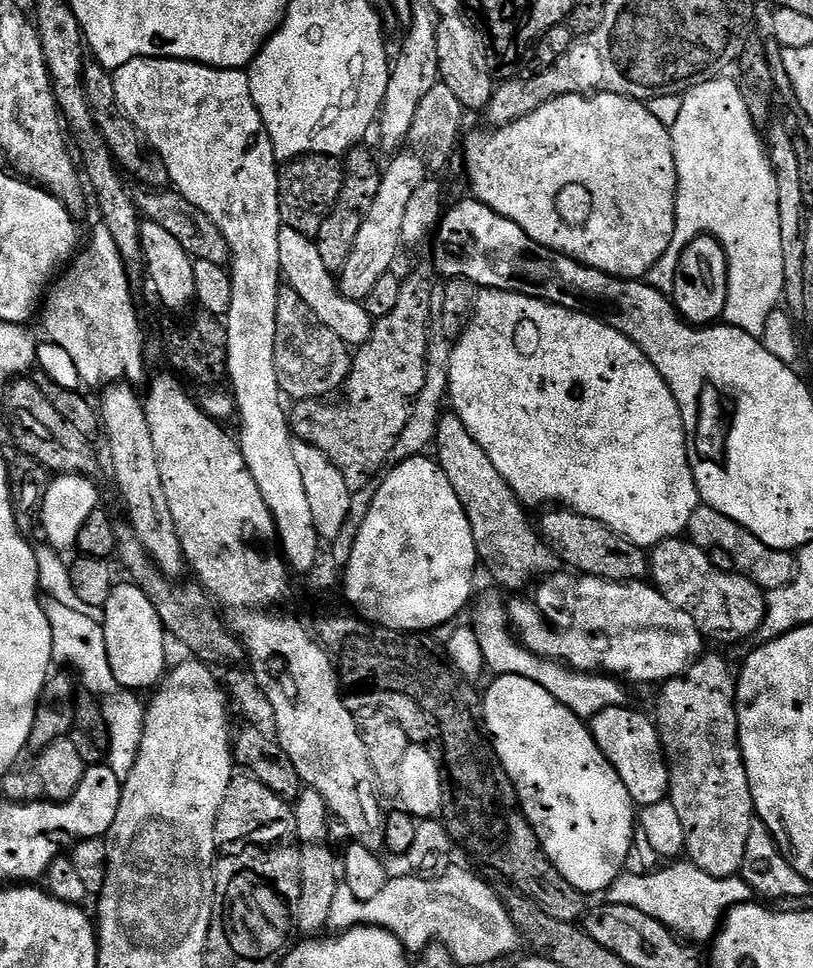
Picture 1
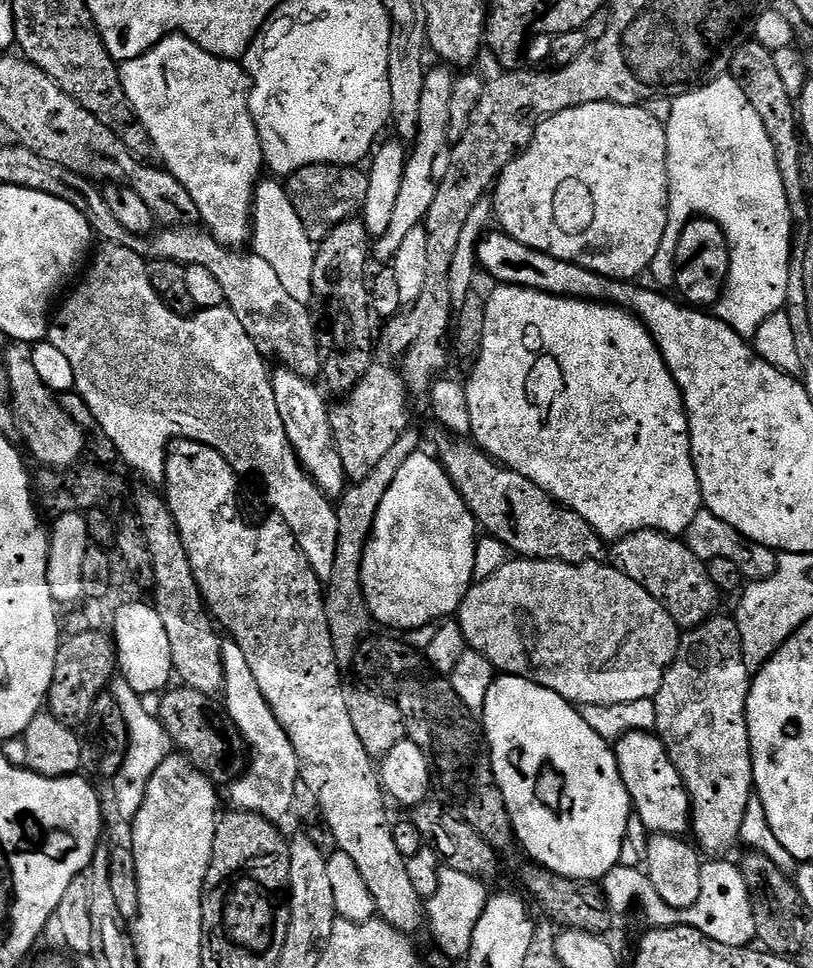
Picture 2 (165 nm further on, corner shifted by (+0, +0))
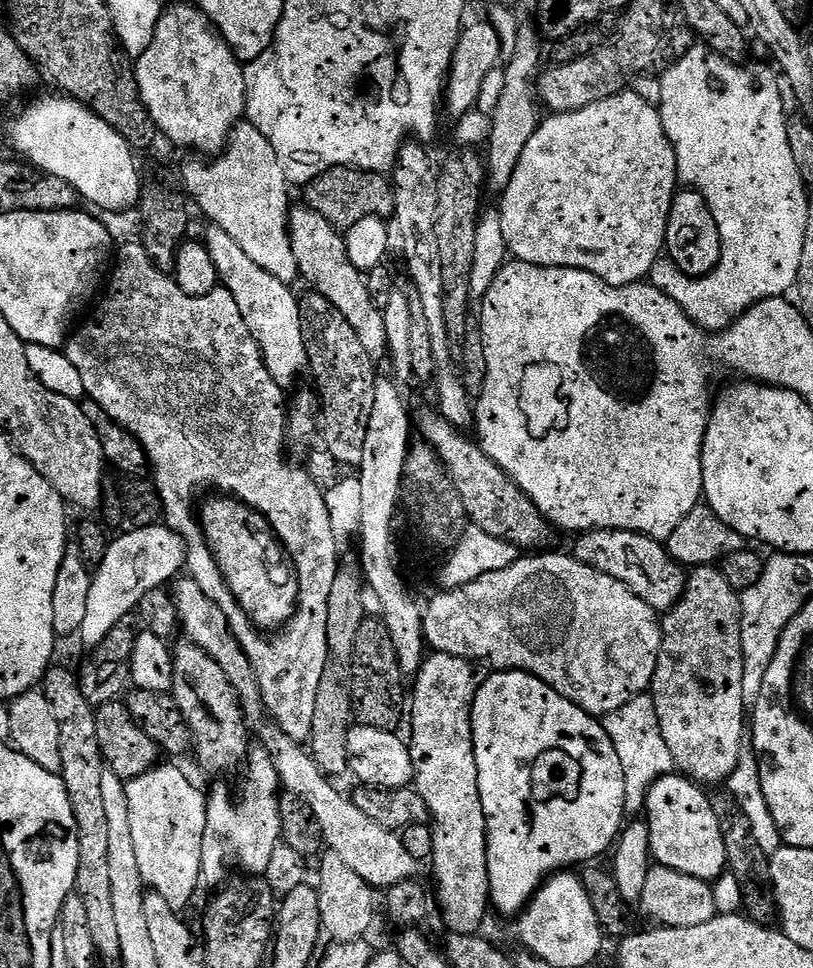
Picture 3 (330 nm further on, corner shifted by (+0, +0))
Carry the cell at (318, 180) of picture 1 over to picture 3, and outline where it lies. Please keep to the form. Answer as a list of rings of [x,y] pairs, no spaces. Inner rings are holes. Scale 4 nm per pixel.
[[[331,168],[306,185],[308,192],[307,207],[313,208],[326,222],[330,222],[337,230],[353,228],[362,218],[379,216],[388,222],[395,217],[394,190],[391,179],[378,172],[363,172],[360,168]]]

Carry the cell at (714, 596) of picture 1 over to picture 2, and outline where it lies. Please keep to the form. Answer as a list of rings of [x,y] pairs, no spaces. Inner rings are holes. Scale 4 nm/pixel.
[[[645,530],[615,541],[611,548],[611,563],[638,582],[642,590],[650,593],[668,611],[670,618],[674,618],[680,629],[691,630],[705,624],[719,609],[716,607],[722,600],[722,594],[714,582],[710,582],[707,563],[699,560],[683,539],[666,532]]]

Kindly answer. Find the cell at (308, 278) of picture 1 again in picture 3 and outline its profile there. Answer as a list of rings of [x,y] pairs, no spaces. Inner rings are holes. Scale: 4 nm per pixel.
[[[241,122],[236,125],[231,136],[228,137],[228,145],[219,156],[212,159],[192,158],[184,164],[184,180],[182,176],[182,188],[190,197],[191,203],[196,204],[212,219],[211,223],[217,228],[226,230],[246,255],[253,262],[258,262],[266,274],[274,274],[283,284],[295,285],[300,271],[298,261],[294,259],[294,250],[290,246],[290,234],[288,233],[288,191],[290,185],[282,166],[278,162],[278,154],[274,154],[274,146],[266,142],[266,134],[262,134],[253,124]]]

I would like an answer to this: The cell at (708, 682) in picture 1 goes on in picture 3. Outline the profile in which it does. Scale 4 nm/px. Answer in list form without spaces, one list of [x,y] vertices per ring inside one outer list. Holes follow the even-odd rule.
[[[700,566],[696,572],[687,577],[684,585],[684,593],[680,601],[673,606],[671,612],[667,613],[662,620],[662,642],[660,643],[660,653],[658,662],[654,670],[650,695],[654,702],[654,710],[658,710],[658,726],[662,726],[662,738],[666,738],[666,747],[670,750],[670,758],[674,758],[676,768],[689,780],[700,786],[708,784],[723,785],[734,774],[734,766],[738,764],[740,747],[746,738],[746,705],[743,700],[743,686],[746,681],[743,678],[743,650],[744,637],[740,629],[740,596],[726,582],[726,578],[720,573],[719,567]]]

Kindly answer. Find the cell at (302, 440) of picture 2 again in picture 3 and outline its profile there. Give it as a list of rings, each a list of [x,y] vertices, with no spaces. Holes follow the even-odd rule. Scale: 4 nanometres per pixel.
[[[215,226],[209,227],[209,229],[209,232],[202,236],[202,240],[208,245],[210,258],[214,258],[219,283],[234,298],[234,302],[238,302],[238,310],[242,314],[250,334],[258,342],[260,353],[266,362],[266,370],[270,370],[270,378],[274,378],[278,387],[285,390],[291,389],[291,384],[303,372],[305,375],[308,368],[308,351],[302,338],[300,301],[297,293],[292,293],[293,289],[289,285],[283,284],[278,278],[274,278],[274,274],[266,274],[266,270],[262,270],[262,266],[258,266],[258,262],[253,262],[246,255],[246,250],[242,250],[242,246],[238,246],[238,242],[234,242],[234,238],[230,238],[230,234],[226,234],[226,230]]]

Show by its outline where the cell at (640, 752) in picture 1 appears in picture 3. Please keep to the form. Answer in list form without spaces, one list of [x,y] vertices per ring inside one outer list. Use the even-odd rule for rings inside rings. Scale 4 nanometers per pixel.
[[[683,774],[660,776],[654,782],[654,786],[650,786],[648,801],[644,804],[644,812],[650,830],[652,859],[659,867],[678,870],[678,874],[690,874],[690,878],[709,882],[719,881],[725,875],[728,860],[726,845],[723,842],[723,830],[720,829],[720,823],[711,809],[709,797],[709,793],[703,787],[697,786]]]

